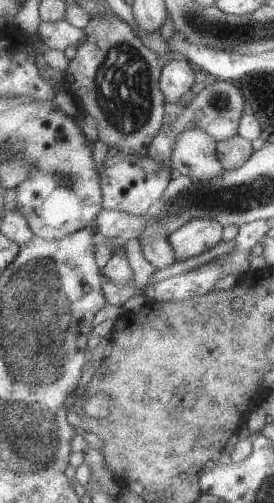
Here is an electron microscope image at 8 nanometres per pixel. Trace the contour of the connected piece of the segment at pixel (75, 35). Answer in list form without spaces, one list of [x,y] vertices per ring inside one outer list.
[[[69,20],[44,21],[39,27],[40,41],[46,48],[69,49],[69,47],[79,48],[87,39],[87,31],[73,25]]]

